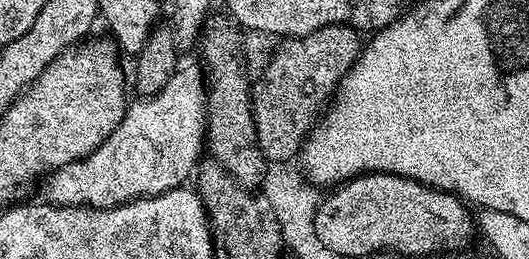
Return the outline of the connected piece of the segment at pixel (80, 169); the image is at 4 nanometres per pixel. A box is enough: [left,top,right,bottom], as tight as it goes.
[41,65,207,210]

